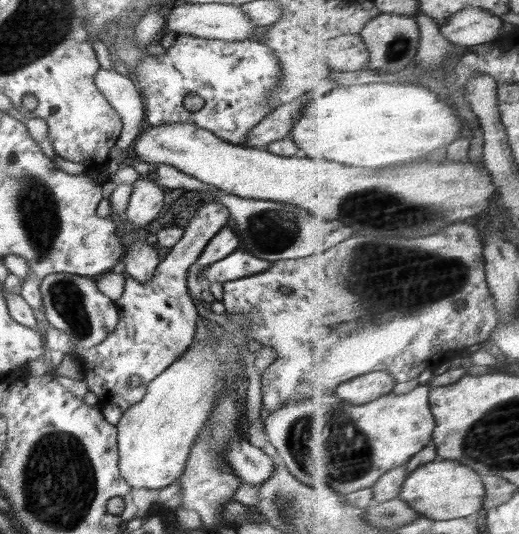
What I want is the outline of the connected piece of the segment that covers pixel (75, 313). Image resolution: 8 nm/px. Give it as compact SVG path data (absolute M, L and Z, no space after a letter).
M54 272L44 277L40 291L46 322L70 336L71 353L75 353L78 348L97 346L115 330L118 323L117 307L113 300L97 288L96 282L91 277Z

